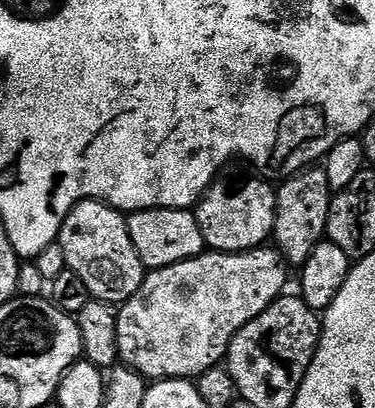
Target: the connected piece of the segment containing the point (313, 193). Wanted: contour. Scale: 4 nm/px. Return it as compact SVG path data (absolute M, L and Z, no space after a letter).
M314 165L298 172L297 175L290 176L277 188L276 194L278 218L274 220L272 239L283 260L291 268L300 269L308 261L312 249L316 249L316 245L326 239L328 209L332 198L328 177L321 166Z

